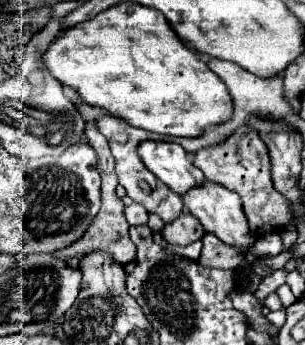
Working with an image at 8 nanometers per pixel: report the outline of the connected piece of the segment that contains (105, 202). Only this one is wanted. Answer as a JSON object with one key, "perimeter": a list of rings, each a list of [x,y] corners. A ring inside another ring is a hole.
{"perimeter":[[[86,124],[86,138],[88,138],[88,144],[96,150],[98,154],[98,172],[100,172],[100,178],[102,178],[102,194],[100,194],[100,200],[102,200],[102,208],[100,212],[94,216],[90,228],[86,230],[86,234],[82,238],[78,238],[76,242],[72,242],[70,246],[62,248],[62,250],[56,250],[52,252],[58,260],[70,260],[74,256],[86,256],[90,252],[96,252],[96,250],[102,250],[102,252],[108,252],[114,256],[116,262],[120,264],[128,264],[134,260],[136,256],[136,248],[134,248],[134,242],[130,240],[128,236],[128,222],[124,218],[124,204],[122,200],[116,196],[116,172],[114,172],[114,158],[110,154],[110,148],[108,148],[108,140],[96,130],[94,124]]]}

